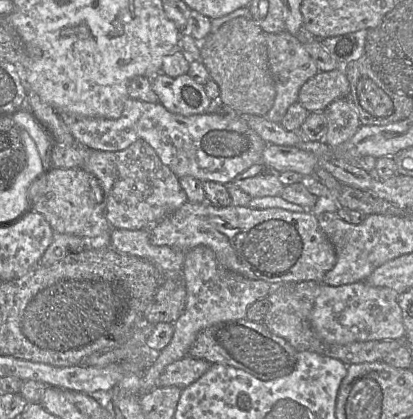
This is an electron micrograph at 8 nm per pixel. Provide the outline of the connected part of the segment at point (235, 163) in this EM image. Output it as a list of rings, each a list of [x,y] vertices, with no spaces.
[[[128,98],[123,112],[117,119],[81,117],[59,114],[78,144],[83,147],[102,151],[121,151],[135,141],[146,141],[178,178],[192,176],[201,181],[215,181],[226,184],[254,164],[260,163],[266,142],[254,132],[236,113],[222,110],[184,116],[172,113],[159,102],[150,103]]]

